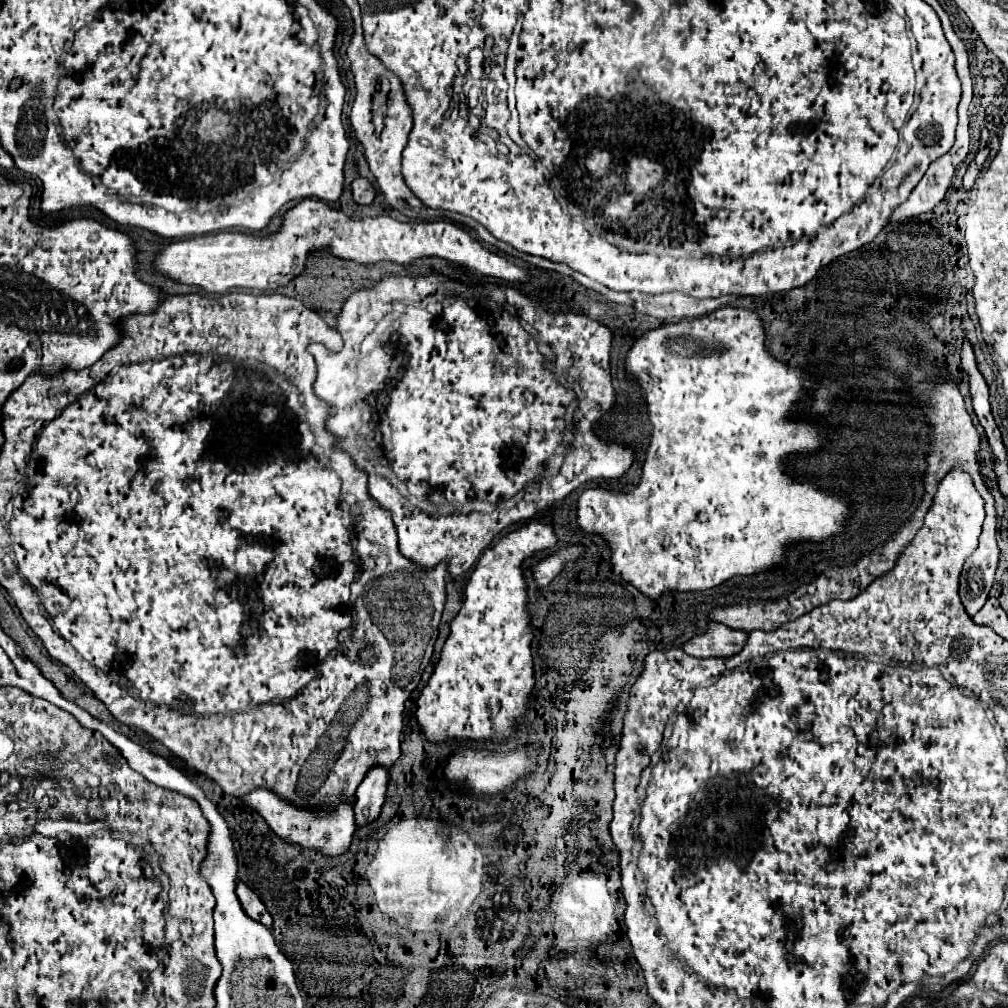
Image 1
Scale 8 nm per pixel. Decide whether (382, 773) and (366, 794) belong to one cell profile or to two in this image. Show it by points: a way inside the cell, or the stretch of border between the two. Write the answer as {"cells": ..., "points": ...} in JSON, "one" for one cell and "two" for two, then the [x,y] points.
{"cells":"one","points":[[371,780]]}

